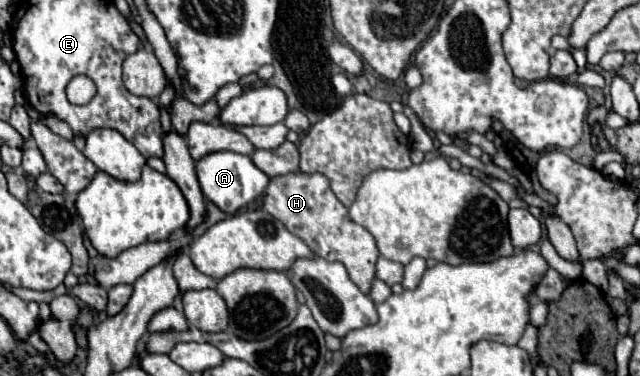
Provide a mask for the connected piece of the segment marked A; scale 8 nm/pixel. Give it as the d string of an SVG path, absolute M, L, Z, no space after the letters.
M212 152L204 156L196 162L196 174L206 200L214 202L226 214L234 214L238 212L238 208L254 202L264 194L270 182L270 178L252 162L250 156L236 152Z

